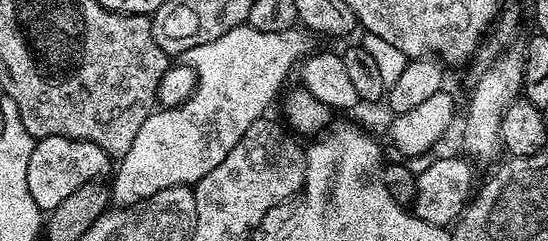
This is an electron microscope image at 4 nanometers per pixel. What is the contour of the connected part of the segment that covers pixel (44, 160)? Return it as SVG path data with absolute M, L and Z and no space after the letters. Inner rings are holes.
M66 136L41 138L30 152L30 165L26 167L26 184L30 188L30 196L34 196L34 204L38 204L41 212L58 208L58 204L62 204L66 196L78 192L78 188L82 188L87 182L97 181L108 162L110 156L105 150L98 148L98 144Z

